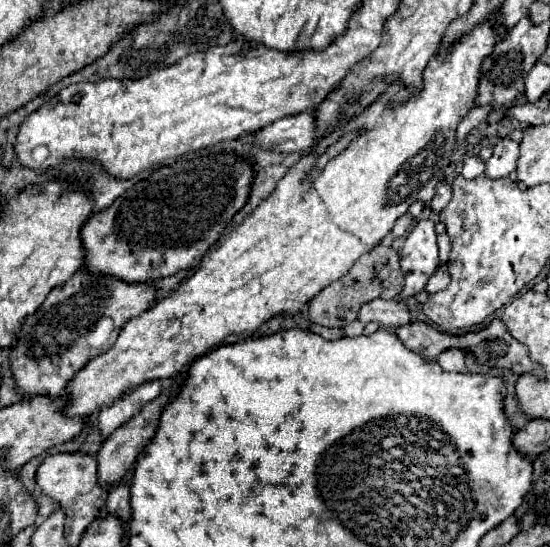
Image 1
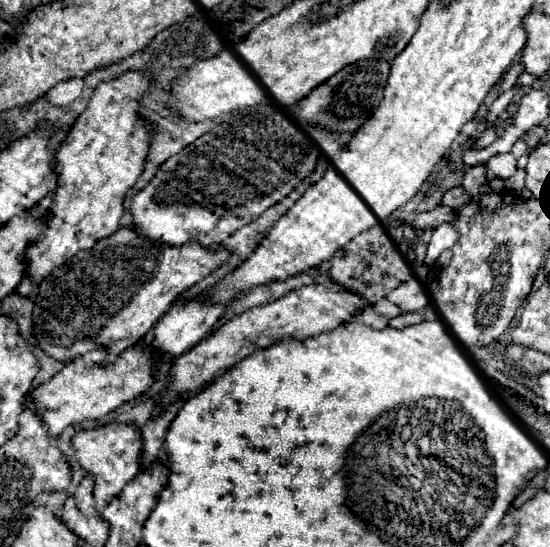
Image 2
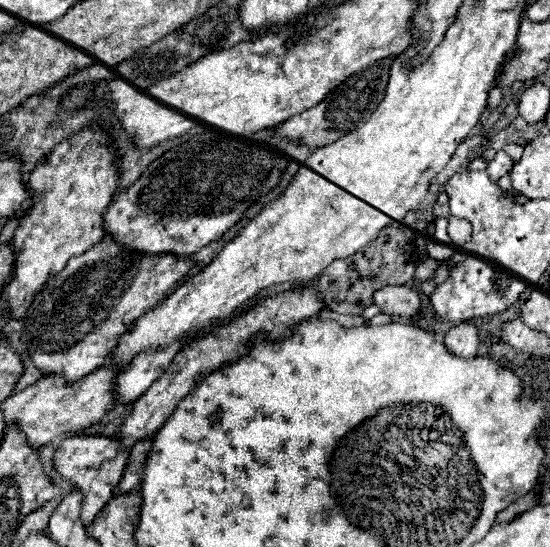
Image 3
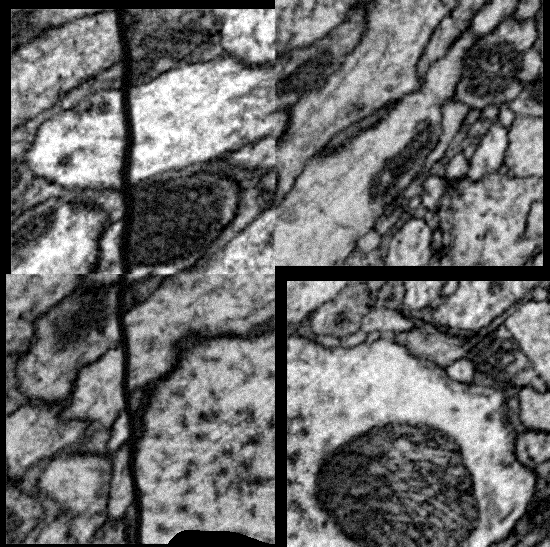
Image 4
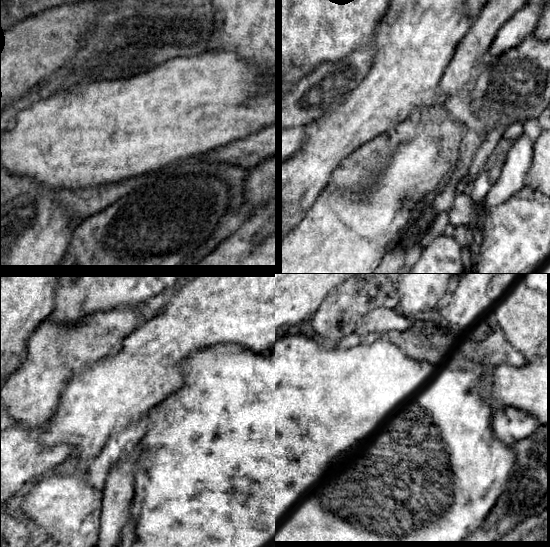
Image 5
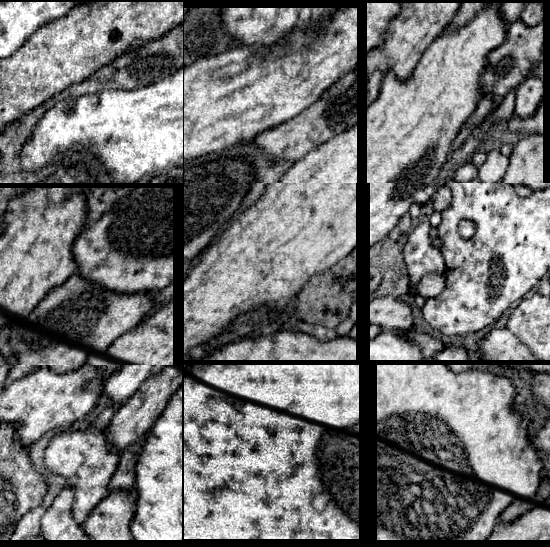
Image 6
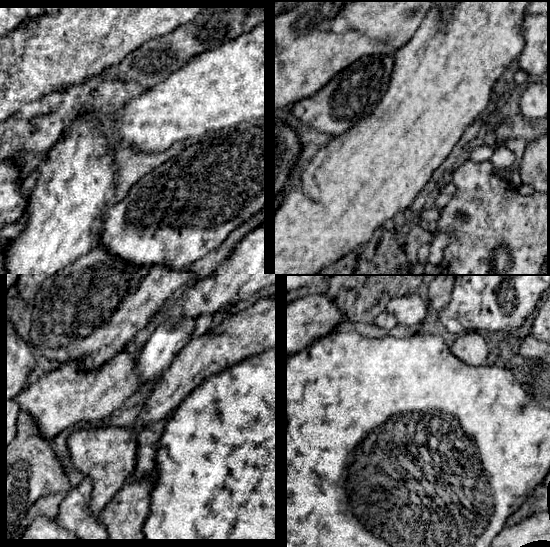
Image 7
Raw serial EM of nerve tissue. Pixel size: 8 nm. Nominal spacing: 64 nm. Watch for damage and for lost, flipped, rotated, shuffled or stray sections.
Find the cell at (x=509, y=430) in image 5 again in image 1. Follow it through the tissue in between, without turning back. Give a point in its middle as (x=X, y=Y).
(x=539, y=436)

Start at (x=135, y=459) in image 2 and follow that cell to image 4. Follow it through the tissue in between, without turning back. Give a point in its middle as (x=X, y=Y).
(x=80, y=483)

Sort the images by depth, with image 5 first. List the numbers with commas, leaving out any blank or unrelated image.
5, 4, 1, 6, 3, 7, 2

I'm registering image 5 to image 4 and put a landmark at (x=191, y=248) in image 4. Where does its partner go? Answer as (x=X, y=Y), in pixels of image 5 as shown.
(x=200, y=237)

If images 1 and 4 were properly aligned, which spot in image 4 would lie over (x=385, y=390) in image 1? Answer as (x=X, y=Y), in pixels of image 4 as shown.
(x=391, y=397)

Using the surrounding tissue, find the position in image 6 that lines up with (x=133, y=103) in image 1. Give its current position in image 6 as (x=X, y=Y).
(x=128, y=114)

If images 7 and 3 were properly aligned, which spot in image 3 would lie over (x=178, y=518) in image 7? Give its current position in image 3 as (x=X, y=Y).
(x=173, y=523)

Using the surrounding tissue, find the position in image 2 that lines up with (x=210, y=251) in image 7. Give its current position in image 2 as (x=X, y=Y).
(x=229, y=237)

